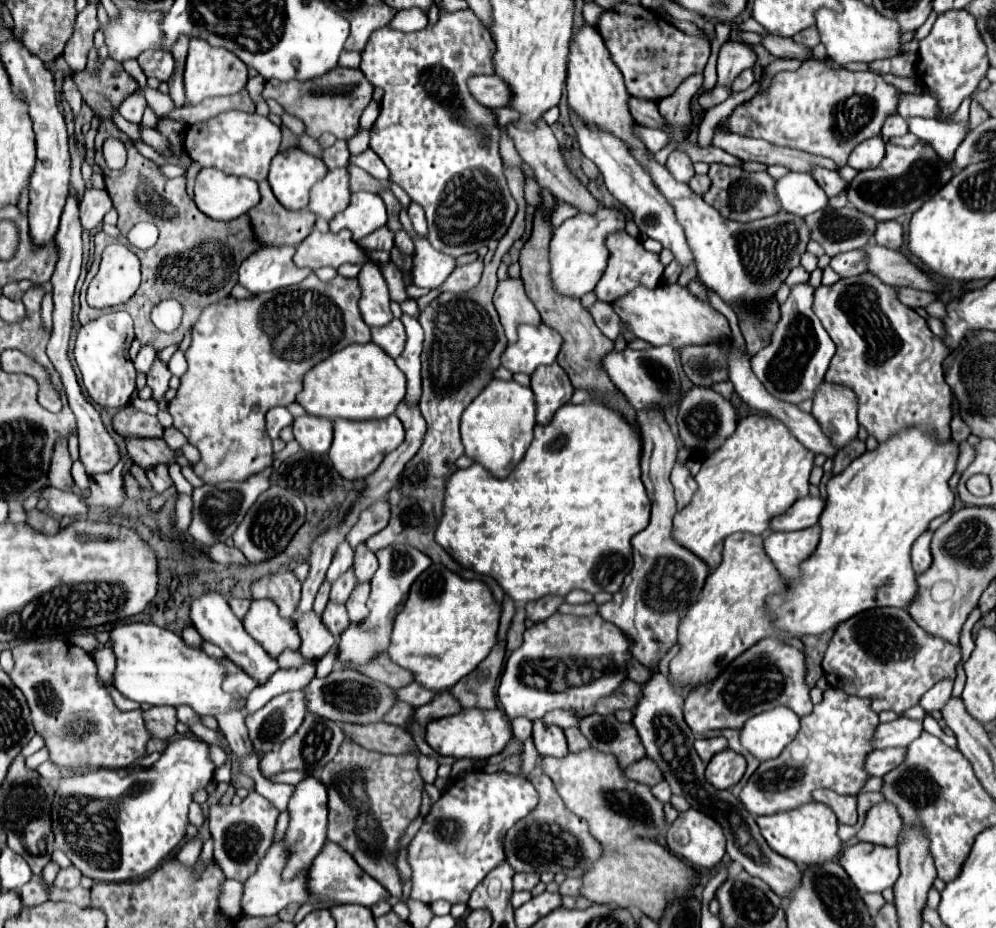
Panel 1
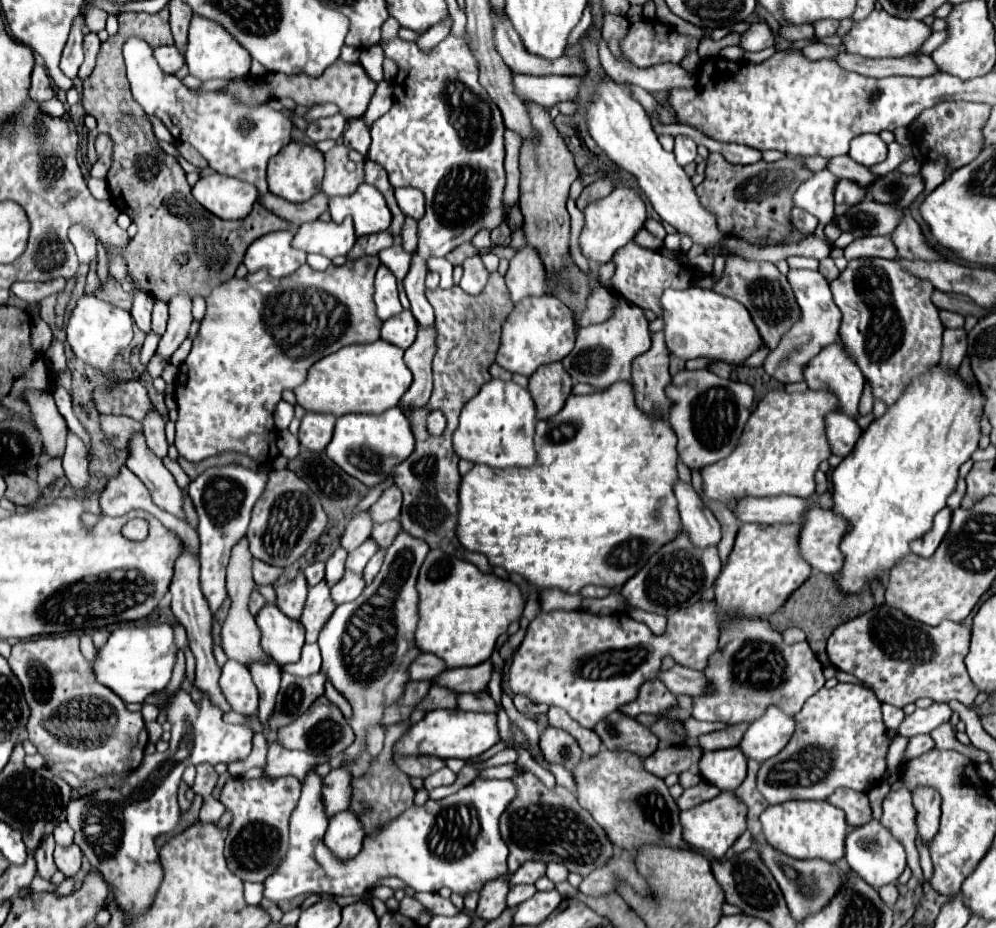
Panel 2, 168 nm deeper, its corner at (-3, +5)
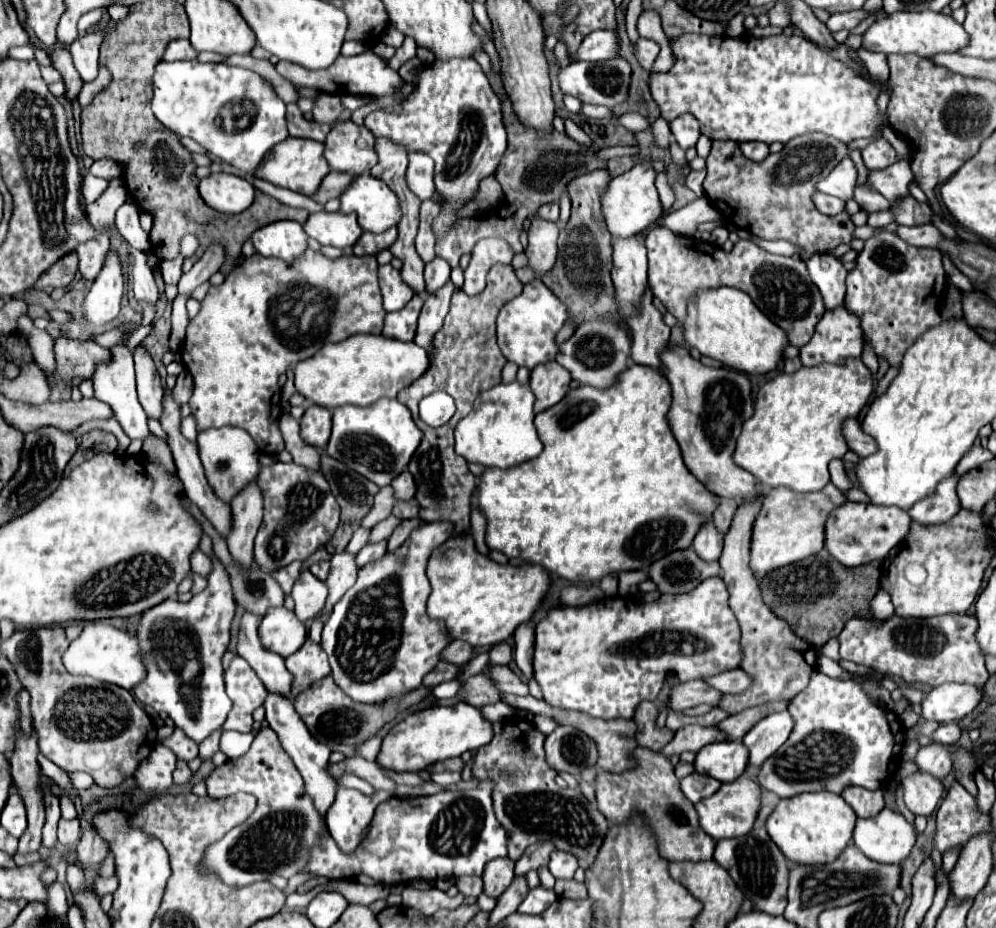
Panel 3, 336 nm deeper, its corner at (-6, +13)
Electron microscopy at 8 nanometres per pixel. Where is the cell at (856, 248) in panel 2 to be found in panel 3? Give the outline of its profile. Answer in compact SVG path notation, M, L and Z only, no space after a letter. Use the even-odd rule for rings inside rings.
M919 225L919 227L897 227L895 235L913 247L935 247L937 239L941 239L939 229L933 225Z

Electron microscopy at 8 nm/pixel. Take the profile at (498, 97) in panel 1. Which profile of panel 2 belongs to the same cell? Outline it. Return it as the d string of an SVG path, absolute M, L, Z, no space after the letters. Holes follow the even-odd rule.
M514 73L514 89L520 99L530 99L544 107L554 107L562 101L576 101L584 77L566 77L566 75L518 75Z

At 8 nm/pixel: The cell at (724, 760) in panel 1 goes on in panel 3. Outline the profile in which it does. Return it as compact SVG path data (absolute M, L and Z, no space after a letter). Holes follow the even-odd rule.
M721 741L705 745L695 759L695 771L709 775L721 783L735 781L743 775L749 755L741 741Z

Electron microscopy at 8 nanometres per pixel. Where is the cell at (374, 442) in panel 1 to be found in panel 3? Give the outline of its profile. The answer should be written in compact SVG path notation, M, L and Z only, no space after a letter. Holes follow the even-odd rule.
M379 399L369 407L343 405L333 411L333 433L327 443L327 453L341 459L347 467L353 467L353 471L365 475L379 487L385 487L405 471L419 441L421 431L413 423L409 409L397 399Z

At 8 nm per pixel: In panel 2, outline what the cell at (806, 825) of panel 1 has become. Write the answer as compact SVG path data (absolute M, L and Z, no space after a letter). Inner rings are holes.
M792 800L780 805L770 805L762 815L762 835L768 845L794 859L826 859L840 861L844 857L846 819L844 811L828 801Z

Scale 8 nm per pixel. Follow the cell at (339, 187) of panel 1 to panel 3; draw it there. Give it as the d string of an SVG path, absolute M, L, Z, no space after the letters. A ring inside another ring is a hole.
M337 121L325 141L325 159L331 171L357 177L377 163L373 145L375 139L365 127L353 121Z

